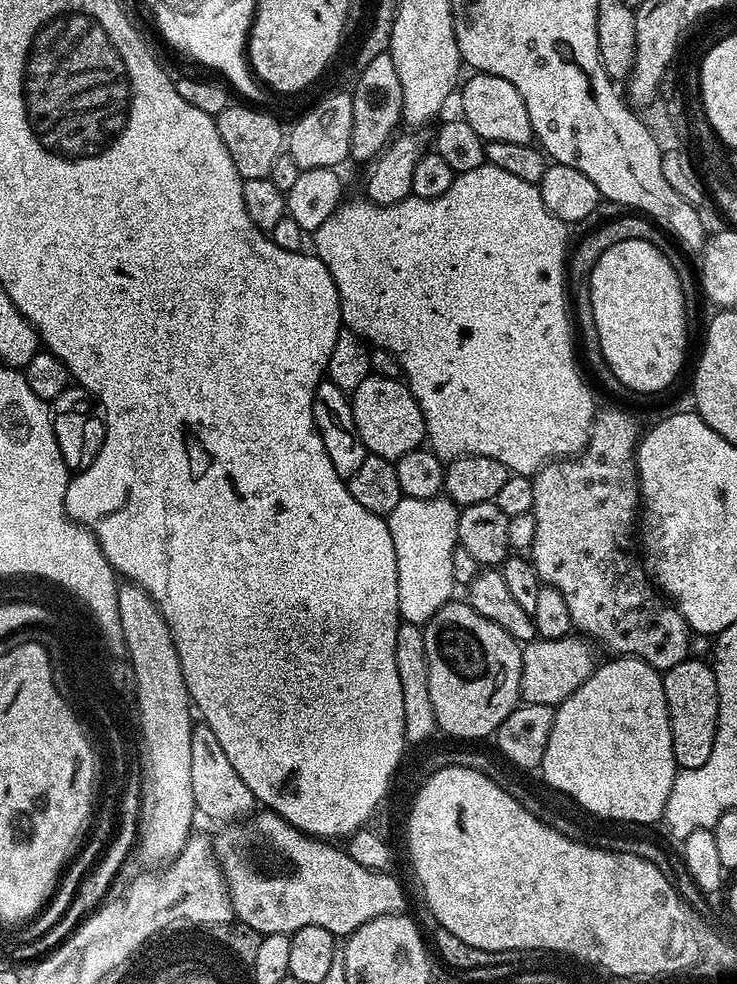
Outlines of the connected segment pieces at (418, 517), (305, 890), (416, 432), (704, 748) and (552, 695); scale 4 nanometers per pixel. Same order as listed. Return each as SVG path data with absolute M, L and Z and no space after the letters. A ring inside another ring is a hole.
M405 496L386 518L390 538L394 538L394 554L398 562L398 610L405 624L424 625L442 605L453 599L458 586L454 582L454 550L458 547L458 518L460 508L447 498L423 500Z
M267 810L257 811L255 814L249 815L243 822L232 822L227 825L228 828L220 836L220 841L215 841L217 857L224 869L224 879L228 882L228 894L232 898L232 910L237 921L245 923L246 926L253 927L255 931L265 936L270 934L278 934L279 932L294 933L302 930L302 926L322 926L322 930L330 930L330 934L337 938L346 938L354 930L358 930L358 926L362 926L366 922L370 922L379 916L394 916L405 911L404 908L404 888L390 876L387 871L376 871L367 869L363 862L359 859L356 861L354 857L347 856L340 848L335 848L335 843L329 842L324 838L310 836L308 833L298 830L290 822L286 822L277 812Z
M371 374L350 393L354 426L358 426L358 438L368 447L369 453L396 461L402 454L421 447L426 433L422 410L403 379Z
M689 658L667 669L662 676L668 699L668 721L674 746L674 758L680 768L697 768L710 759L718 726L718 686L711 663Z
M569 634L553 640L539 638L529 640L522 648L522 678L520 695L526 704L550 704L558 706L598 667L598 659L592 653L593 645L587 639ZM580 639L580 640L579 640Z

